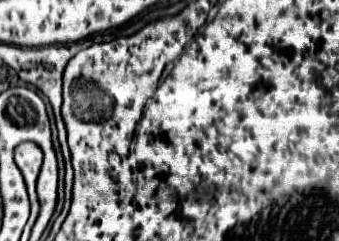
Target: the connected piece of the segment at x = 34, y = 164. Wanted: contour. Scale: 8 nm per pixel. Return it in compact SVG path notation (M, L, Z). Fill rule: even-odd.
M22 142L16 148L16 164L24 174L26 186L28 186L28 194L30 194L30 202L32 202L32 218L38 216L40 212L40 202L36 196L36 178L40 174L40 166L42 166L42 150L38 144L34 142Z

